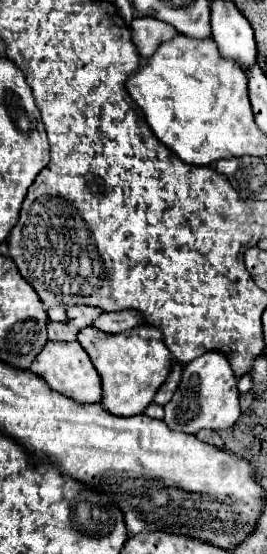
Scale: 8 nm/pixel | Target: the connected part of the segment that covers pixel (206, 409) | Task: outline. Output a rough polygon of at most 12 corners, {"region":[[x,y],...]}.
{"region":[[208,351],[184,367],[164,407],[172,431],[230,429],[240,393],[228,359]]}

